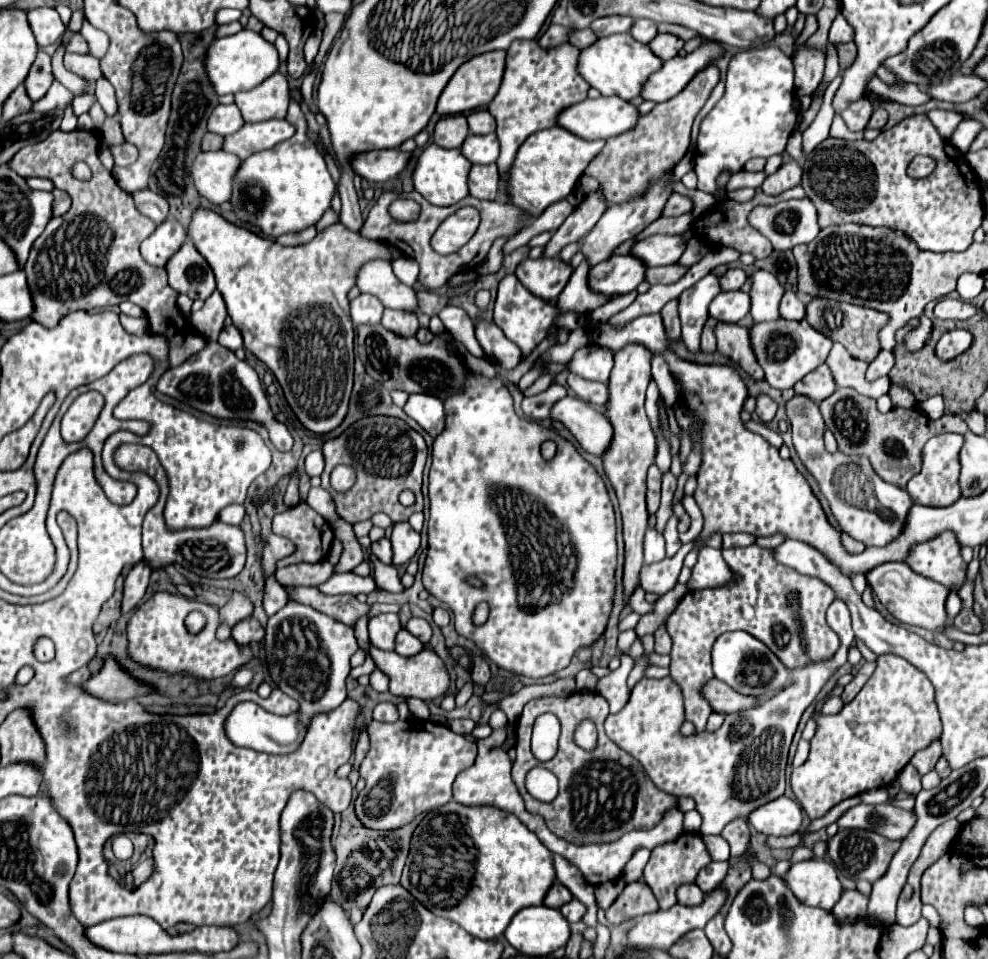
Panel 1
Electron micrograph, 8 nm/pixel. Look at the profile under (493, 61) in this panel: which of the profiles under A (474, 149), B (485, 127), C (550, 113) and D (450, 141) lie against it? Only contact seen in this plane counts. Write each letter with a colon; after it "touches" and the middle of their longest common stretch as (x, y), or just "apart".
A: apart
B: touches (475, 109)
C: touches (501, 80)
D: touches (453, 114)

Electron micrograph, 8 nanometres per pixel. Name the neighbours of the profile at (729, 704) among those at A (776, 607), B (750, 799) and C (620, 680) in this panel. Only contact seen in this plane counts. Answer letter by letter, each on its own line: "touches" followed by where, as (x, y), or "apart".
A: touches (703, 695)
B: touches (741, 709)
C: apart

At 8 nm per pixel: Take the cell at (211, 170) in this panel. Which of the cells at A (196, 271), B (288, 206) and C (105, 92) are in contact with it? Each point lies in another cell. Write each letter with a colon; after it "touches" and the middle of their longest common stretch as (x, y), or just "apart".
A: apart
B: touches (232, 180)
C: apart

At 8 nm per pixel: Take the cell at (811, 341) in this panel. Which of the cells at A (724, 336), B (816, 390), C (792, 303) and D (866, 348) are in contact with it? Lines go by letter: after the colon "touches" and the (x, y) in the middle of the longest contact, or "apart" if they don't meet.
A: touches (754, 354)
B: touches (807, 373)
C: touches (792, 319)
D: touches (818, 331)

